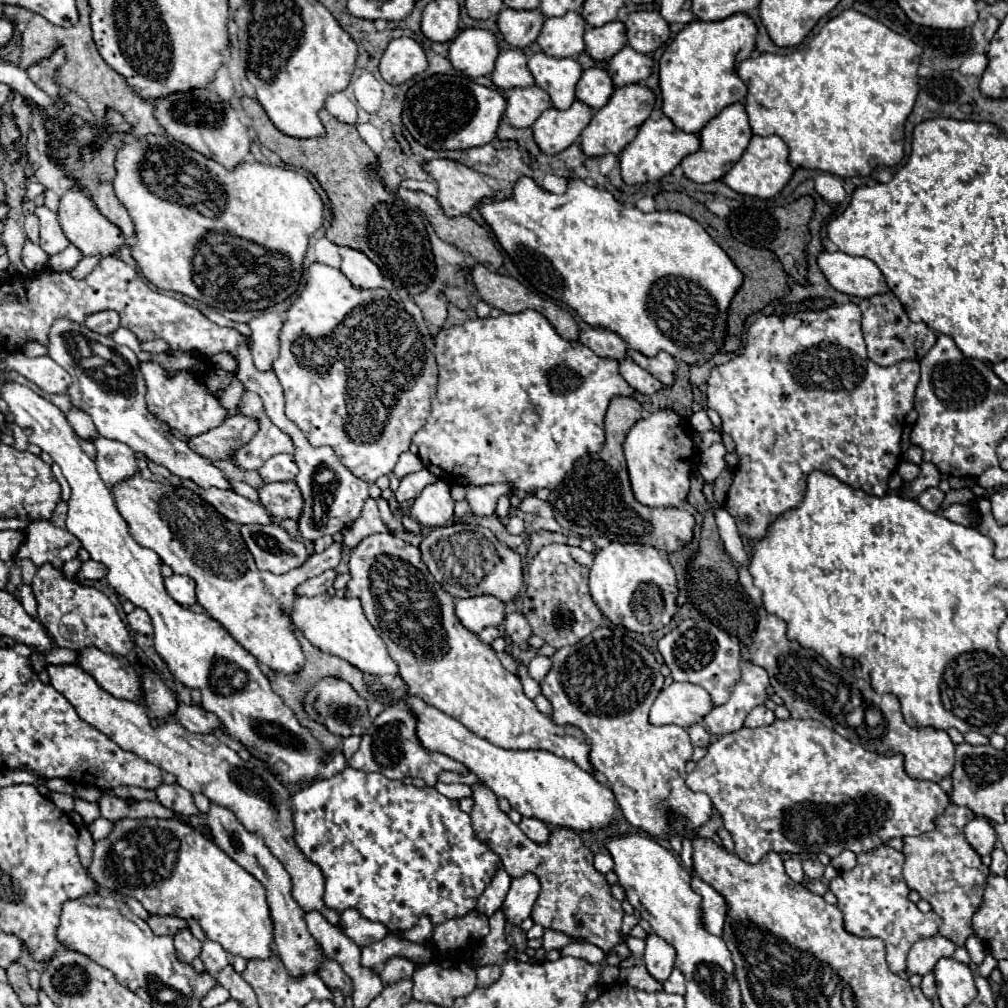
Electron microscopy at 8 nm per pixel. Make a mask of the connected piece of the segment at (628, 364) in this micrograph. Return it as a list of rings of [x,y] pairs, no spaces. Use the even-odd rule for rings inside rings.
[[[628,355],[620,361],[620,375],[622,375],[636,391],[640,391],[640,393],[644,393],[644,395],[652,395],[652,393],[656,393],[656,391],[662,389],[662,383],[660,383],[654,375],[646,373],[646,369],[642,369],[640,365],[636,365]]]

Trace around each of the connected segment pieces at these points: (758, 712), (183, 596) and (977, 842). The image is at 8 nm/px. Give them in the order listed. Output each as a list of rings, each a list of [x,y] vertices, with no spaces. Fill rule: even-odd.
[[[760,705],[760,707],[754,707],[750,711],[744,725],[746,727],[766,727],[766,725],[772,725],[774,721],[776,721],[776,715],[770,709],[766,709],[764,705]]]
[[[172,575],[170,579],[164,579],[164,585],[176,603],[180,603],[184,607],[190,607],[196,603],[196,585],[190,577]]]
[[[972,819],[964,827],[964,835],[978,855],[990,855],[996,845],[996,831],[986,819]]]

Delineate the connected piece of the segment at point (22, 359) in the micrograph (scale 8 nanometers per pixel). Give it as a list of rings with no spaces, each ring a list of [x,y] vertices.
[[[14,353],[6,357],[6,367],[18,371],[48,393],[66,393],[70,385],[70,375],[48,355],[30,359],[22,353]]]

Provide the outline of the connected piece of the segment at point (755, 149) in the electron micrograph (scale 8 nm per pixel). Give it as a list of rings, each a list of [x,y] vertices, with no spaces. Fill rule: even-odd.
[[[754,135],[750,139],[748,149],[744,151],[742,159],[724,175],[724,183],[728,187],[732,187],[736,193],[744,193],[744,195],[752,195],[752,197],[760,197],[760,199],[770,199],[776,193],[782,191],[782,187],[790,181],[794,173],[794,167],[790,163],[790,149],[788,145],[772,135],[772,137],[760,137]]]

